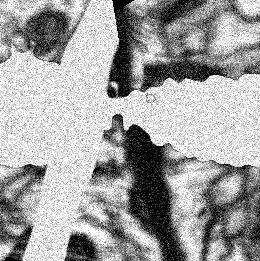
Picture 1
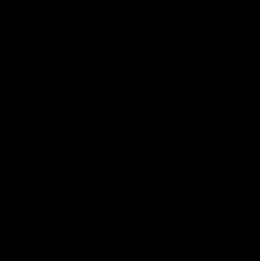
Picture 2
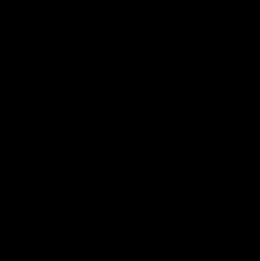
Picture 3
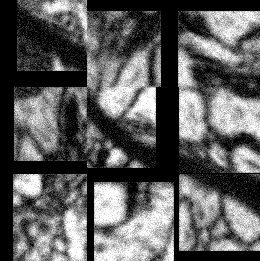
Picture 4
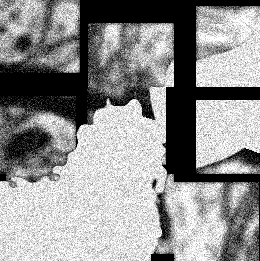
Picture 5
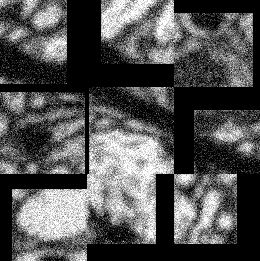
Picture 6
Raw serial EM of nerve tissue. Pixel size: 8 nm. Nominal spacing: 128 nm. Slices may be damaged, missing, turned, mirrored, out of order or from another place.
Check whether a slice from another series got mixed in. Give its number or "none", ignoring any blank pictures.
none

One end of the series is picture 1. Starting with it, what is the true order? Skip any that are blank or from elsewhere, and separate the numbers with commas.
1, 5, 6, 4

